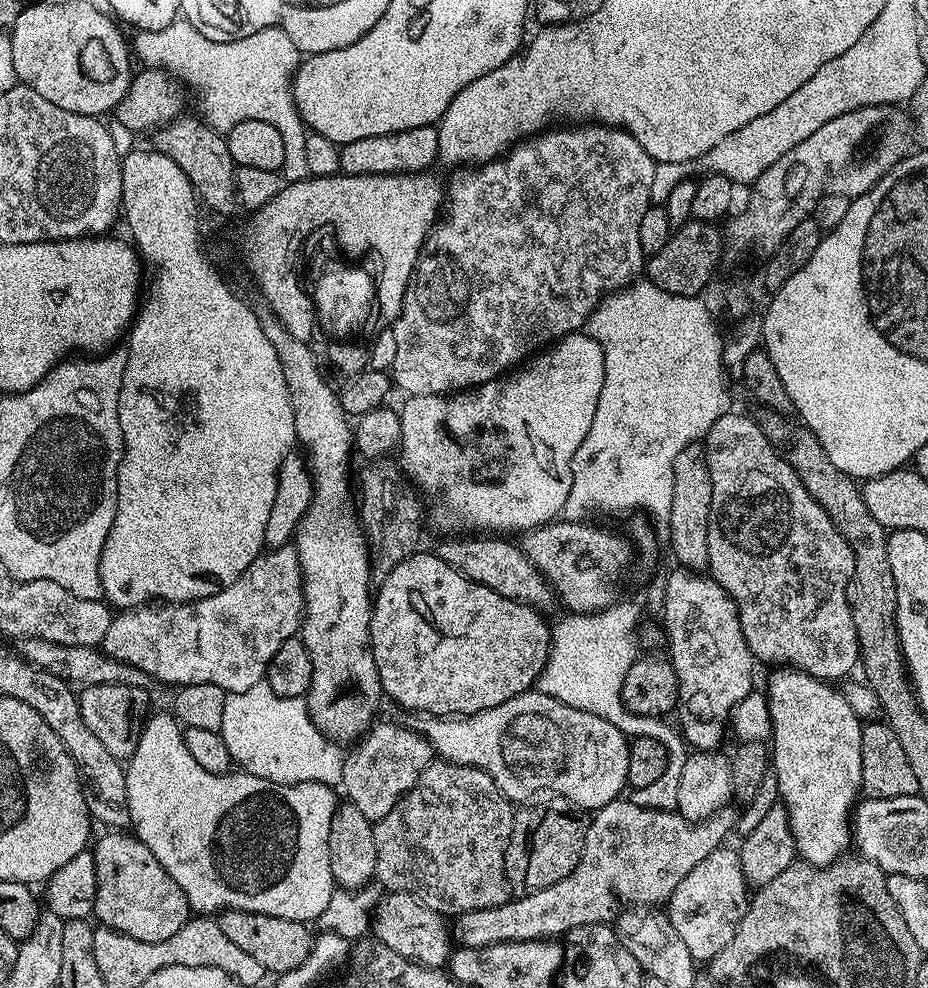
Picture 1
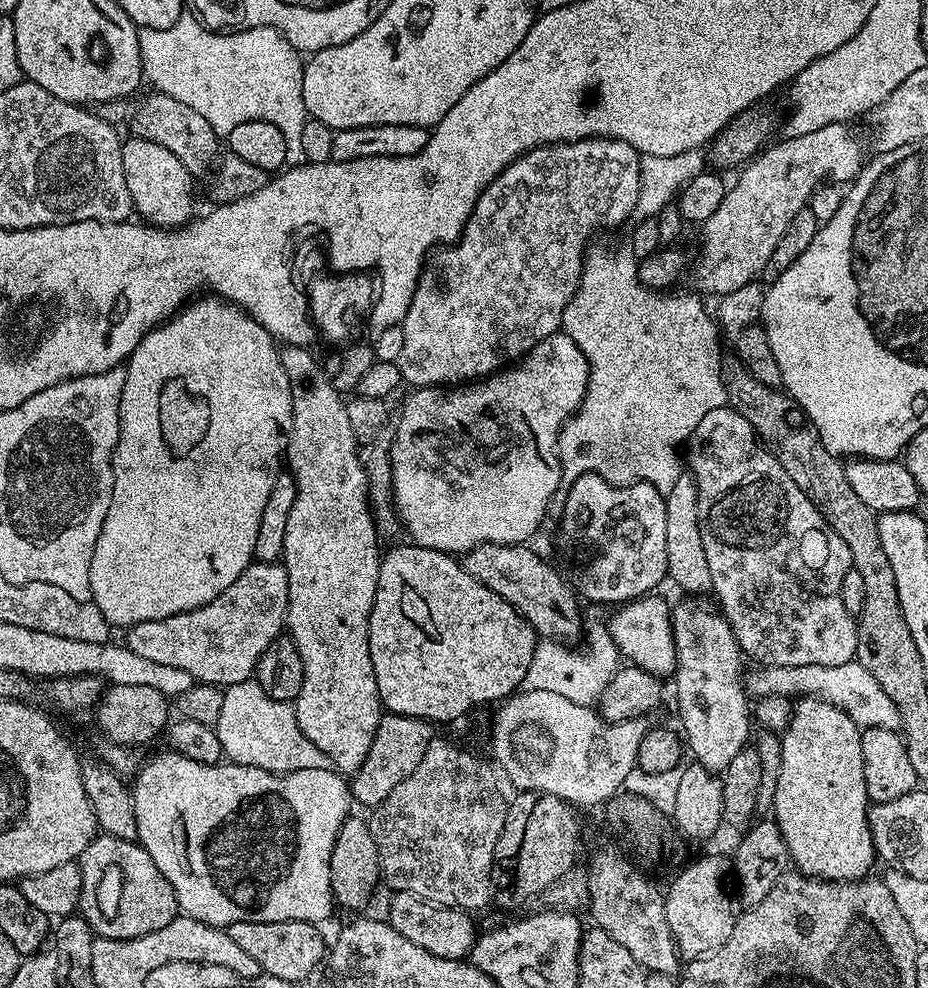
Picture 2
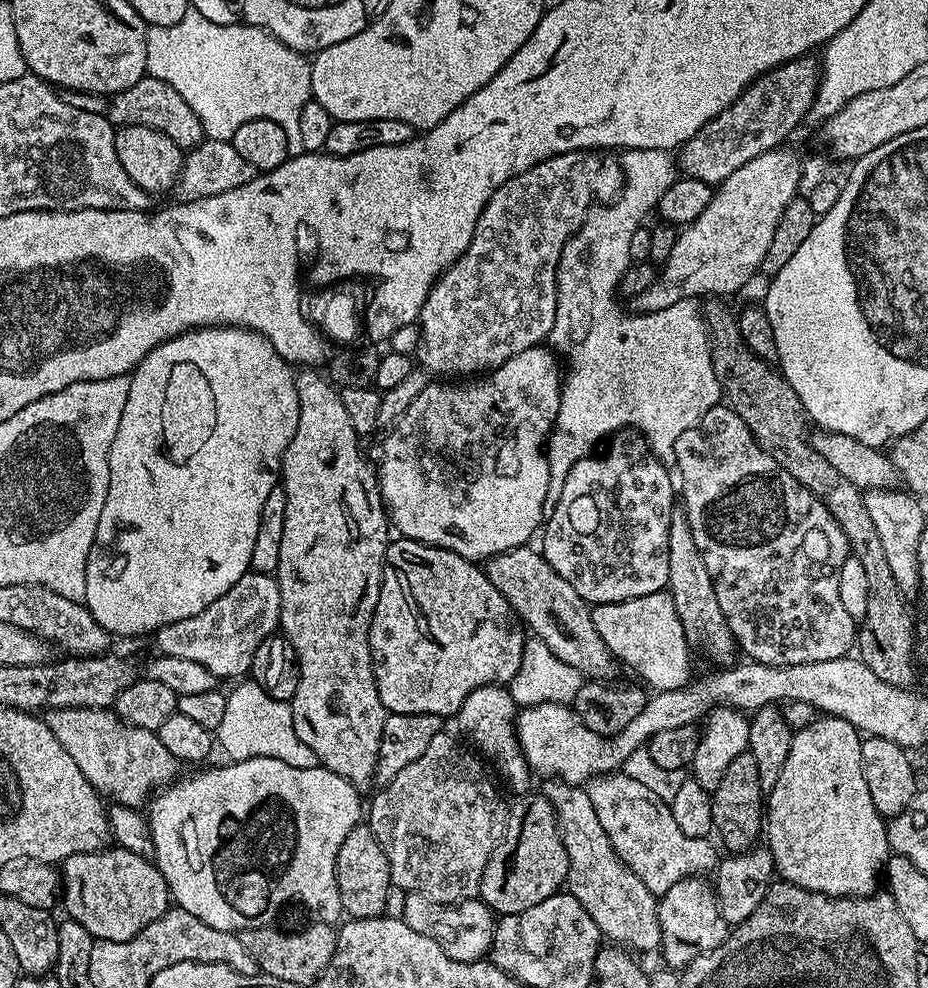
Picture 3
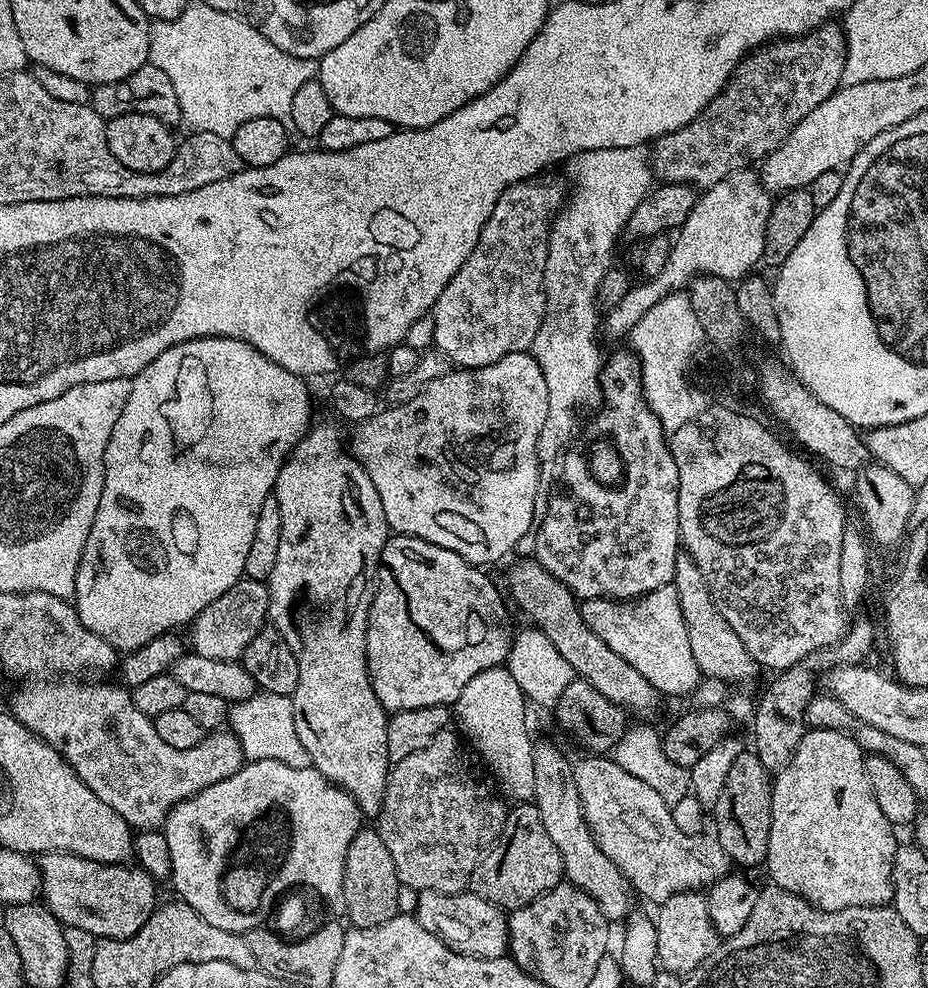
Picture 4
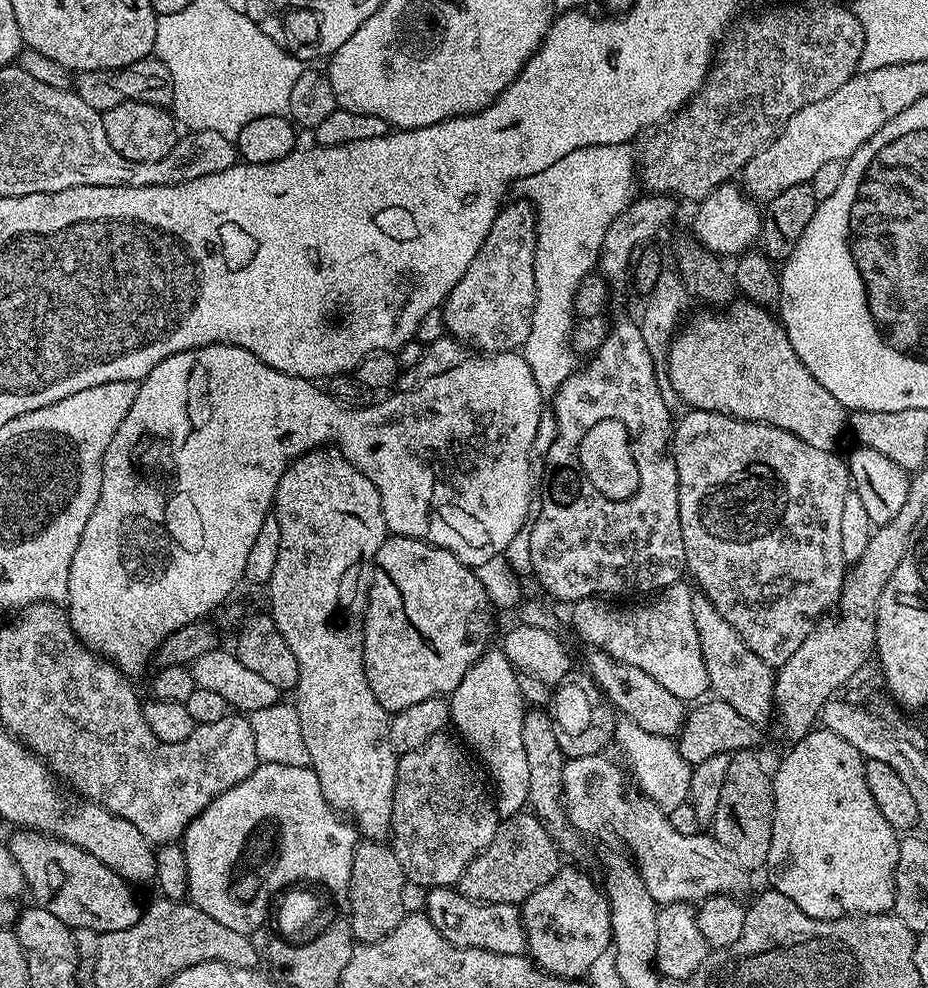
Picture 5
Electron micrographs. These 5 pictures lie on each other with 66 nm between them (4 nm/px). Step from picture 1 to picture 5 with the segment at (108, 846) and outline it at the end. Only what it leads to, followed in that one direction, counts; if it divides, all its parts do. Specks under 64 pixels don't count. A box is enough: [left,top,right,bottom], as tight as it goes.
[6,830,142,934]

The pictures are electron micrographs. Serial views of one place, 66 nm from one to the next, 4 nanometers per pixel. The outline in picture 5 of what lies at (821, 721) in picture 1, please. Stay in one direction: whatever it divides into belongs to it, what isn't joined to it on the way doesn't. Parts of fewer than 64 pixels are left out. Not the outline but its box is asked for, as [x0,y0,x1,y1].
[766,730,900,920]

